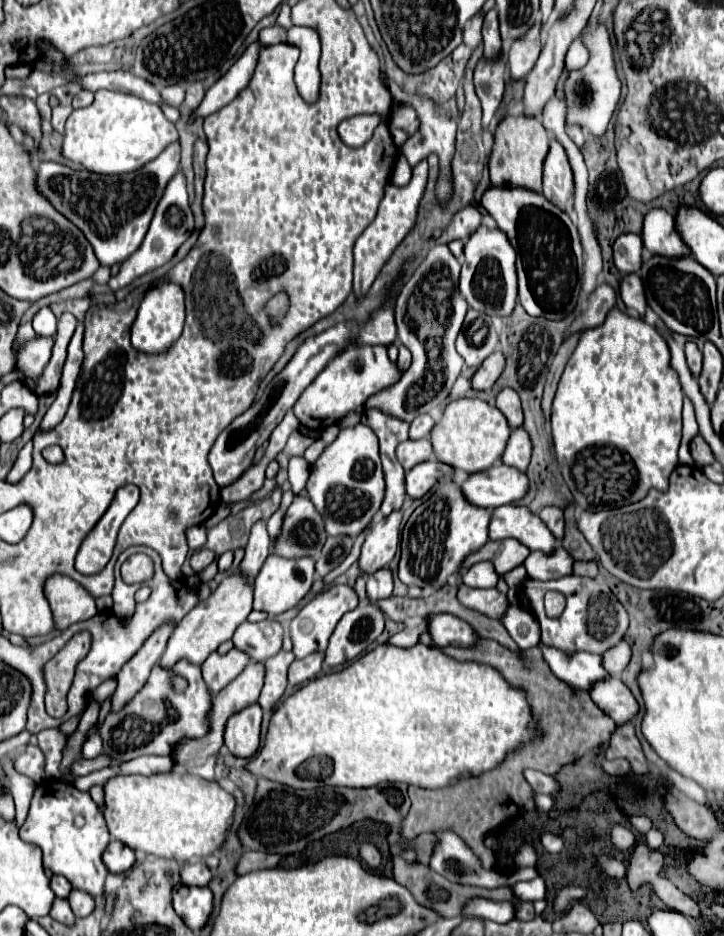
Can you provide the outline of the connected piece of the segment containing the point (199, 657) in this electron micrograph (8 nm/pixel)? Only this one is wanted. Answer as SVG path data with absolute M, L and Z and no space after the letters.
M236 570L230 578L222 580L222 584L210 594L208 600L198 602L174 628L166 652L160 658L160 666L168 672L172 672L172 666L180 660L188 660L194 666L202 666L202 662L226 640L230 640L236 632L236 628L246 622L248 614L252 612L252 584L244 580Z

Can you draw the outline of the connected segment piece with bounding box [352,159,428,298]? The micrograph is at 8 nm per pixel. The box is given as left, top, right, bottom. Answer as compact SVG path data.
M426 159L414 166L410 184L398 188L398 186L392 186L388 182L386 194L384 194L384 198L380 202L380 208L378 208L378 216L374 218L374 222L362 232L362 236L354 244L354 286L352 286L352 294L356 298L366 296L366 292L370 290L372 282L376 280L376 276L382 270L382 266L386 264L386 260L392 256L392 252L398 248L398 244L416 226L418 206L420 206L420 200L424 196L426 182L428 182L428 162Z

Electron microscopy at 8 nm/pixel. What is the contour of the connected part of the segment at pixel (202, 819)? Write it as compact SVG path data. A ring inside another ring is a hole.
M188 757L188 762L182 764L186 768L179 766L179 770L172 769L169 772L152 774L152 776L130 774L130 776L110 778L106 782L106 792L104 792L104 800L106 800L104 818L112 840L120 840L134 850L142 850L146 854L156 854L160 858L170 858L178 862L188 862L192 860L192 856L204 860L206 856L220 850L230 832L236 800L218 782L200 778L200 768L205 762L198 762L194 766L192 760L194 758Z

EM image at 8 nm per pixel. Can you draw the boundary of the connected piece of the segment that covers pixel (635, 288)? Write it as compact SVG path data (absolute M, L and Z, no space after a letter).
M628 274L620 282L620 296L628 308L634 308L640 316L646 314L648 310L648 300L644 292L644 284L638 274Z

